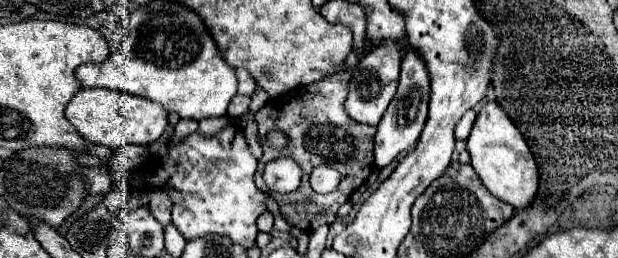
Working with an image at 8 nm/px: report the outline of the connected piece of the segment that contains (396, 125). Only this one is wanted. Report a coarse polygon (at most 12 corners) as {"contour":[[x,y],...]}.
{"contour":[[416,51],[374,137],[378,169],[416,145],[428,117],[430,77]]}

